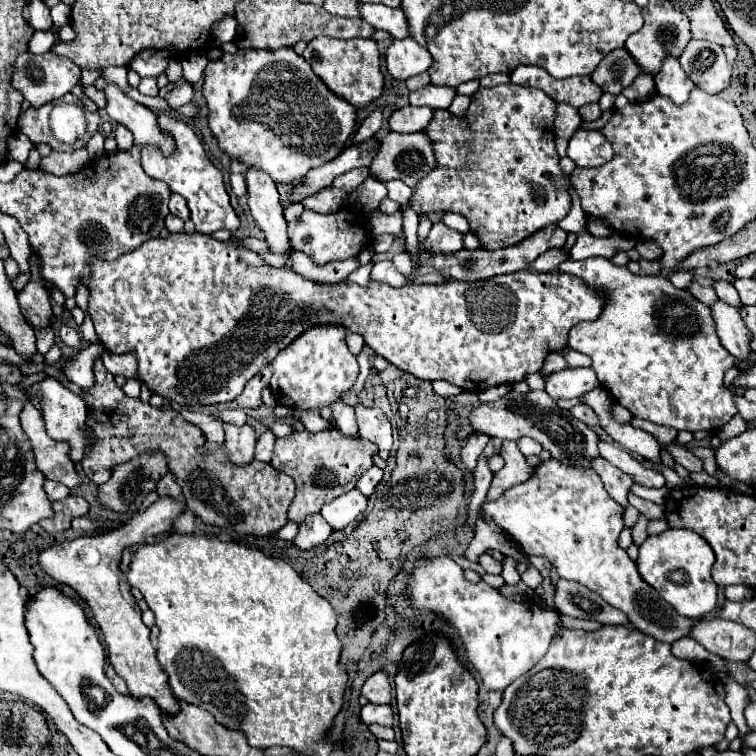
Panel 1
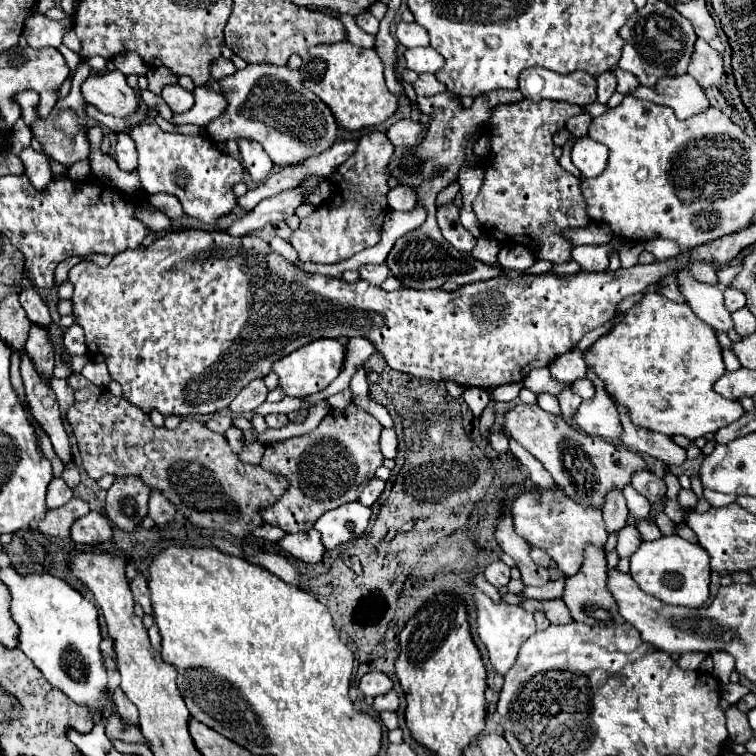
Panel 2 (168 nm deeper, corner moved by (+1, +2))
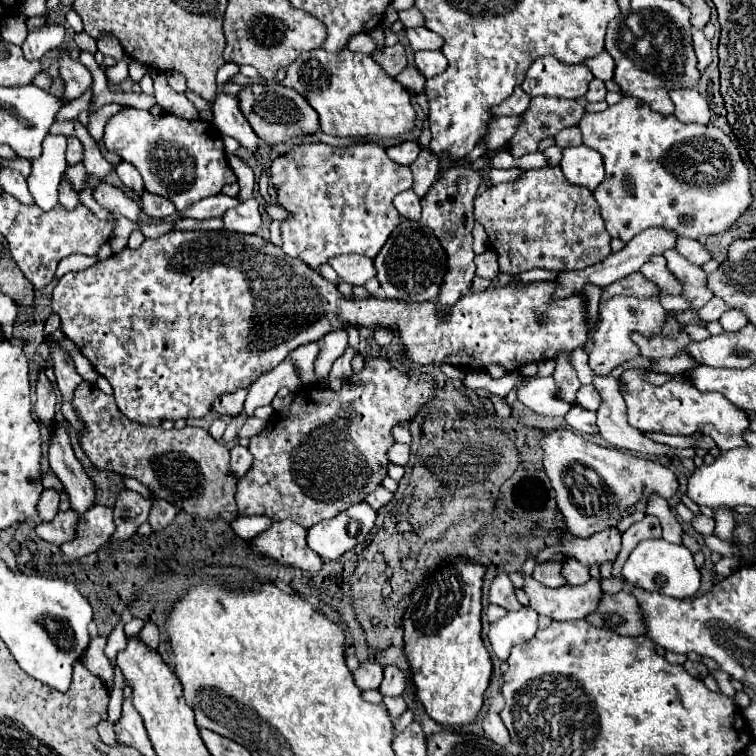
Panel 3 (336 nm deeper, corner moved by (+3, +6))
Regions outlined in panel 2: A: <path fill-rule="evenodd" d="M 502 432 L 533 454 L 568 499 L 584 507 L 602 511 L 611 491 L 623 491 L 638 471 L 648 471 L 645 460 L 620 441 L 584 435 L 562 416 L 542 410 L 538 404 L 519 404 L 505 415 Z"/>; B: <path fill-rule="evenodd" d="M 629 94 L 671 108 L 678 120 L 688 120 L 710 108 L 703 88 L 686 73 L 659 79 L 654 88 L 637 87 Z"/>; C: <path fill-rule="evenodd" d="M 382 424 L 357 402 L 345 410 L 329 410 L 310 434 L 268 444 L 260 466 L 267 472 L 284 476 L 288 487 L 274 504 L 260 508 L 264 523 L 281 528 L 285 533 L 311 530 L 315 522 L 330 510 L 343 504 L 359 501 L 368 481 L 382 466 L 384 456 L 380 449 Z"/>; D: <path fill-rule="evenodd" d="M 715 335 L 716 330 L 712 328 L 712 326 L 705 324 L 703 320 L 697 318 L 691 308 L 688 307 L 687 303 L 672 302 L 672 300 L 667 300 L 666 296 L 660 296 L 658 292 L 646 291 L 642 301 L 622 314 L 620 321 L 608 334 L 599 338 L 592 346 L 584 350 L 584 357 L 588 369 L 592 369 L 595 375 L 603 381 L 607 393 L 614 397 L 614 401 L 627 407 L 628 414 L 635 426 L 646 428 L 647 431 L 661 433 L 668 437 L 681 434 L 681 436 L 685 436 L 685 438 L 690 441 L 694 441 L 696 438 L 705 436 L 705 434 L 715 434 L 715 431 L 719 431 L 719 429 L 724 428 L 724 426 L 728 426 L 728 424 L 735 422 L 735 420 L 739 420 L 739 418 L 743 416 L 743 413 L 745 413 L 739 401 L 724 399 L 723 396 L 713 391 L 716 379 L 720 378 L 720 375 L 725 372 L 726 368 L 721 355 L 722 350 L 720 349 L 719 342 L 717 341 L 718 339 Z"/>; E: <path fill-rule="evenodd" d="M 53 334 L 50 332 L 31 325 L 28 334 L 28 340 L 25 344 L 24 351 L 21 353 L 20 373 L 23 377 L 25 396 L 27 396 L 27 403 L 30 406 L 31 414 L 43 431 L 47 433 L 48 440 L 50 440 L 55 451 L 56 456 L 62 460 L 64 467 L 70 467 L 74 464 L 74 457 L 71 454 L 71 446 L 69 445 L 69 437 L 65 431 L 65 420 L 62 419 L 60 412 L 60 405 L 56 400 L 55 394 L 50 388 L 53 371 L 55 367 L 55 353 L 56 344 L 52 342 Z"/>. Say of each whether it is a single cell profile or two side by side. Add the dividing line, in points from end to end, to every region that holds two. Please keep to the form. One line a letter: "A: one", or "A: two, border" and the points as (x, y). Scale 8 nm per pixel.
A: one
B: one
C: one
D: one
E: two, border (22, 352), (27, 356), (34, 368), (35, 374), (49, 387)

